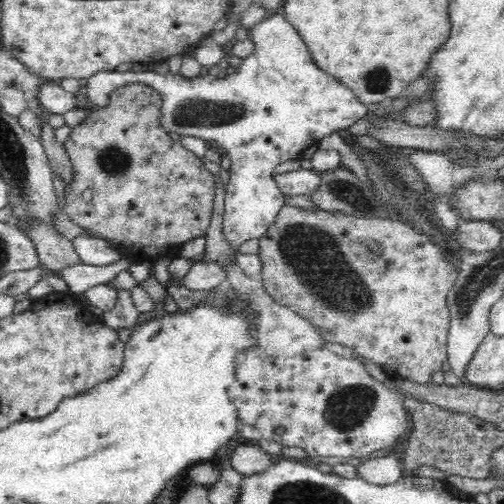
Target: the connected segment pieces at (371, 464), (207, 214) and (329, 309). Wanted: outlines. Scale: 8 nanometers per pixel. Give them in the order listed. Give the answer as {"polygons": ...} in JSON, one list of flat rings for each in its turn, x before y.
{"polygons":[[[394,454,382,458,370,457,357,467,358,477,372,484,392,484,403,478,401,461]],[[134,84,123,87,109,95,109,103,105,107,90,109,88,116,72,127,70,138,63,144,74,171,72,182,66,184,64,189,66,202,63,210,66,210,74,224,86,231,86,235,116,241,117,247,122,249,124,256,133,263,143,261,144,256,164,256,169,248,184,244,188,240,204,237,211,224,214,195,219,191,218,177,204,167,202,164,203,159,198,158,190,150,185,149,180,141,174,141,168,136,168,132,160,123,161,98,154,90,146,88,146,85]],[[291,205,283,206,278,212,274,225,259,240,258,255,262,261,260,274,266,292,280,306,288,307,291,311,306,319,307,322,317,328,319,334,326,342,336,342,342,346,351,348,355,356,365,358,378,366,382,366,386,373,400,374,400,378,408,378,409,381,424,384,430,382,430,378,442,369,442,364,447,359,448,332,451,326,450,313,446,296,452,290,458,278,458,265,452,259,440,253,436,244,430,241,428,236,420,234,412,228,412,225,404,224,398,218,356,218,346,216,339,212,328,212,322,209,303,209]]]}

